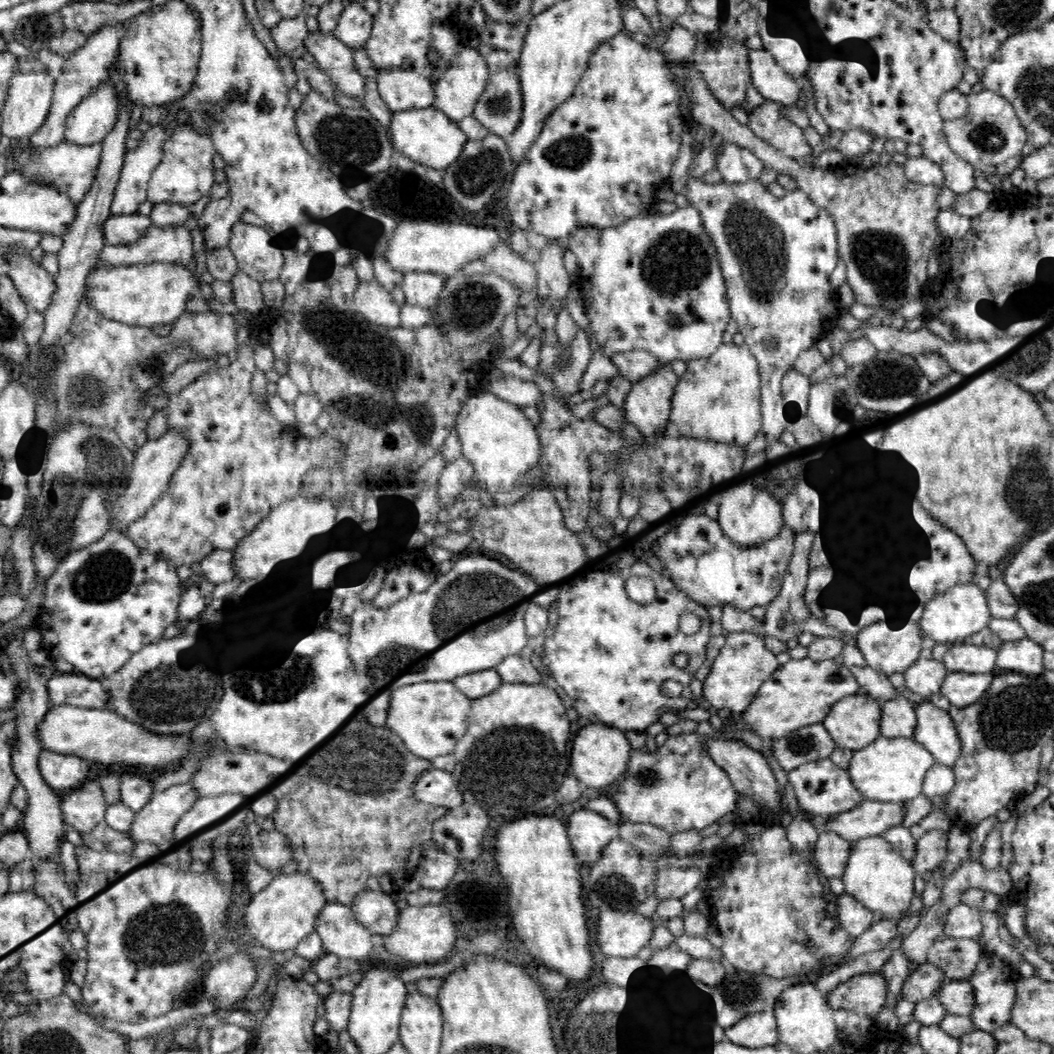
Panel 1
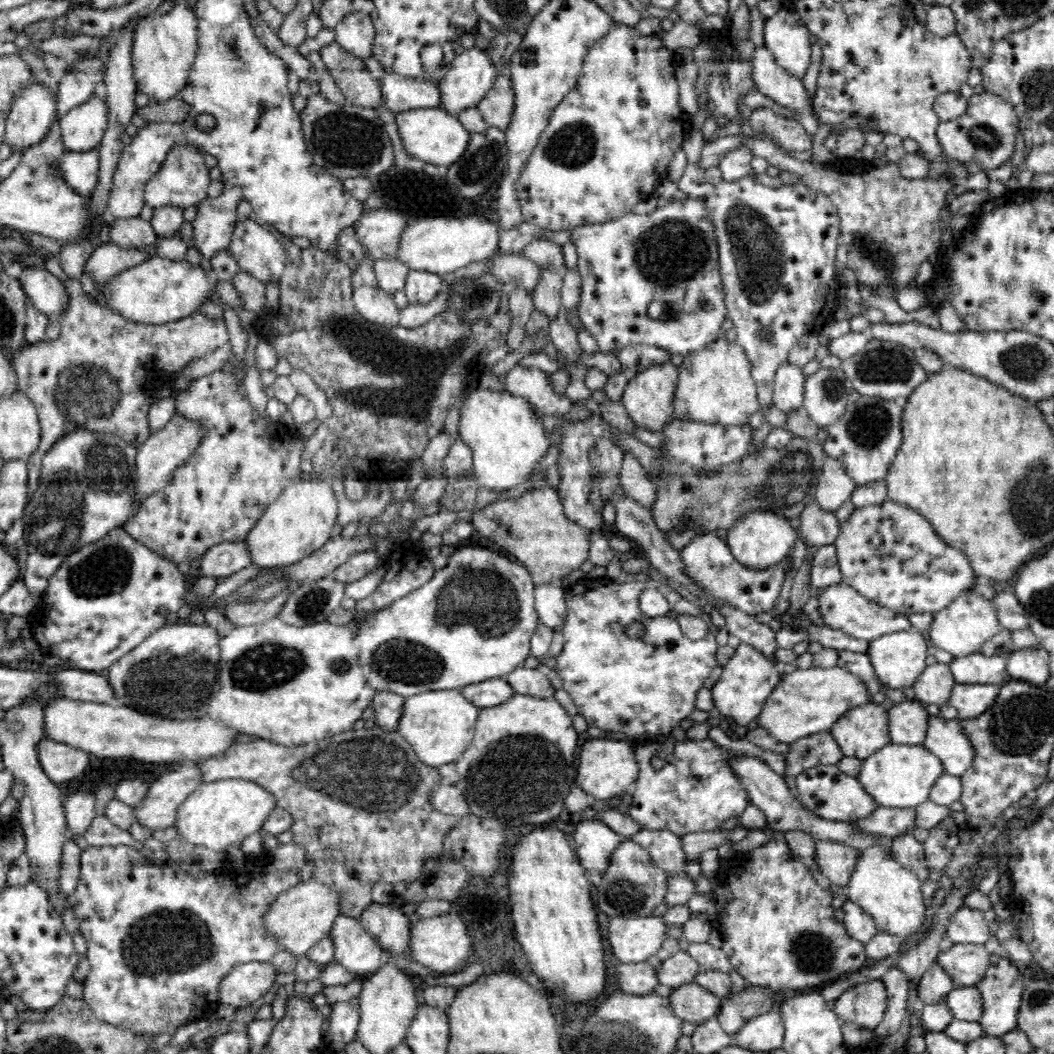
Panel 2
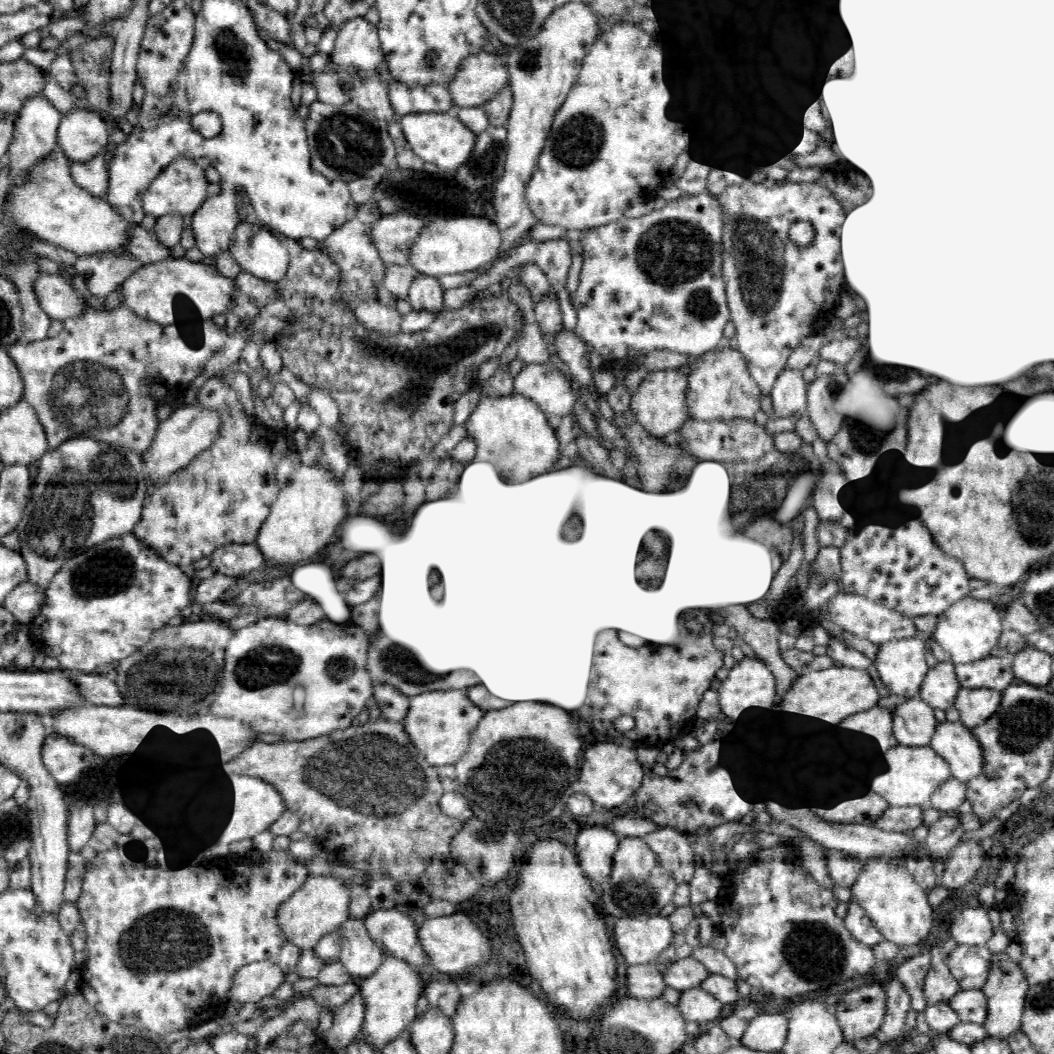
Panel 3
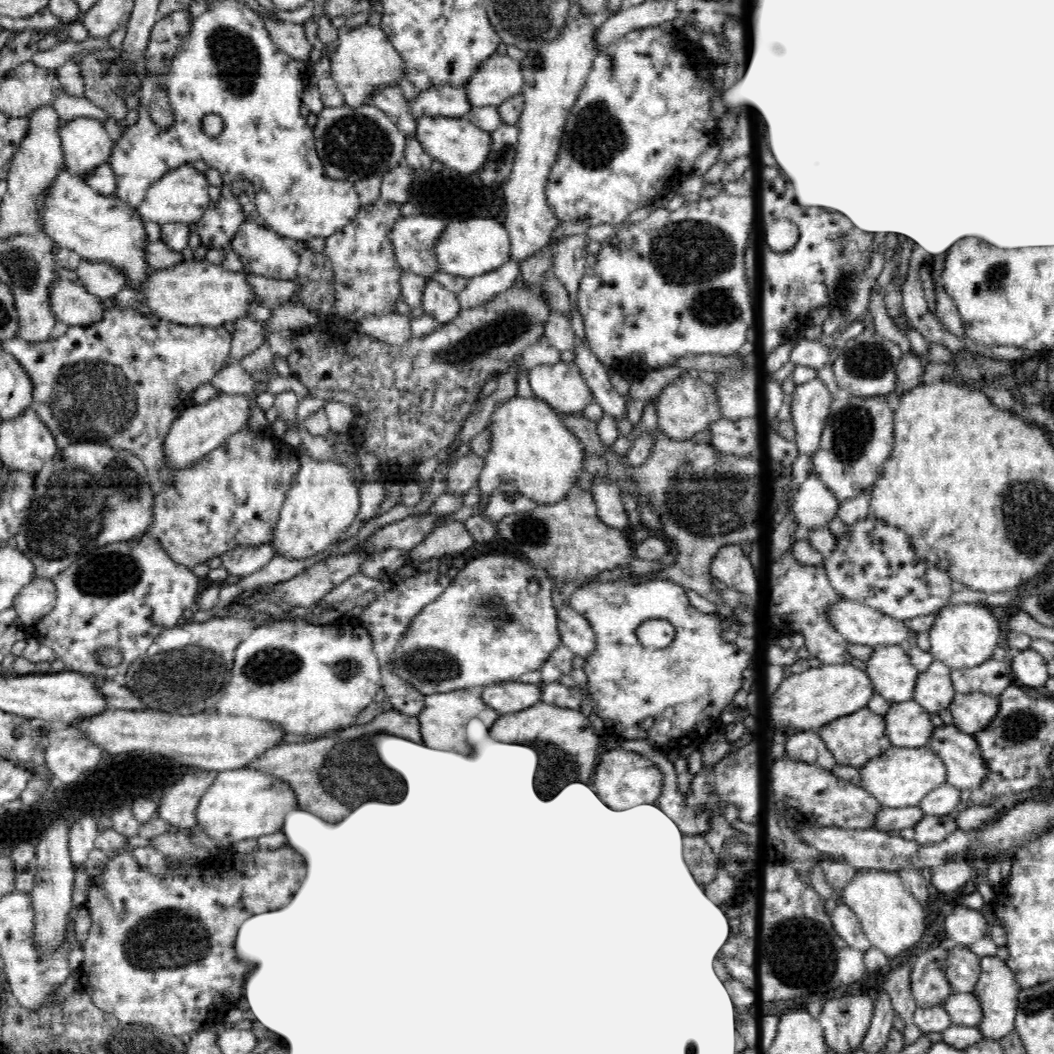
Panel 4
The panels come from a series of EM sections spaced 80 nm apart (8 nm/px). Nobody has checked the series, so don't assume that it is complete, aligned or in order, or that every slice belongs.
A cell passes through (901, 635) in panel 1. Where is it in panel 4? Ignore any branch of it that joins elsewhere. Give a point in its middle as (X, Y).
(892, 674)

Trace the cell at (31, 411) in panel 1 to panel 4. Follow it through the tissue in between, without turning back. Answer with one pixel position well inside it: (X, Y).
(26, 443)

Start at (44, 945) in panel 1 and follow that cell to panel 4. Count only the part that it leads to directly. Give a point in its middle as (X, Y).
(10, 922)

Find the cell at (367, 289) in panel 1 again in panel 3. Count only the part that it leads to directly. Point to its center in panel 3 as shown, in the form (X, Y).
(385, 319)

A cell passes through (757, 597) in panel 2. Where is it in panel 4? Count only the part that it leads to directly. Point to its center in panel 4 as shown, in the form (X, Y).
(731, 567)

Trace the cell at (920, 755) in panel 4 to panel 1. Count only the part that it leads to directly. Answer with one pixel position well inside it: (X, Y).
(892, 770)

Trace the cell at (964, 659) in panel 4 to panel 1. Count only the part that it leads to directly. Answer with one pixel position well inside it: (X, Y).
(965, 610)

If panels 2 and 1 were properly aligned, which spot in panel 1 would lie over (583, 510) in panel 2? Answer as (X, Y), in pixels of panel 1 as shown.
(590, 522)

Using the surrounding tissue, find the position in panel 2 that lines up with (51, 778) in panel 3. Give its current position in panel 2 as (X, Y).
(51, 778)

